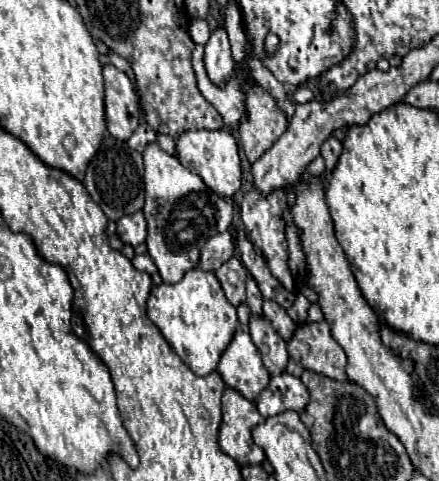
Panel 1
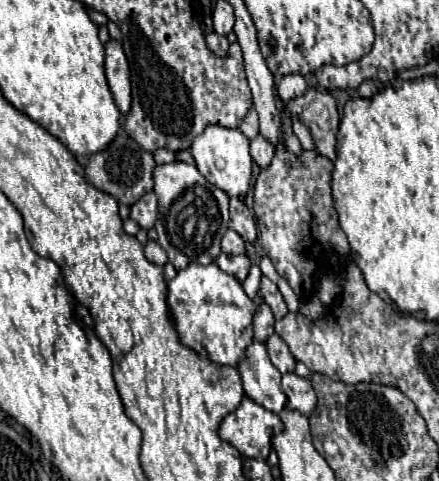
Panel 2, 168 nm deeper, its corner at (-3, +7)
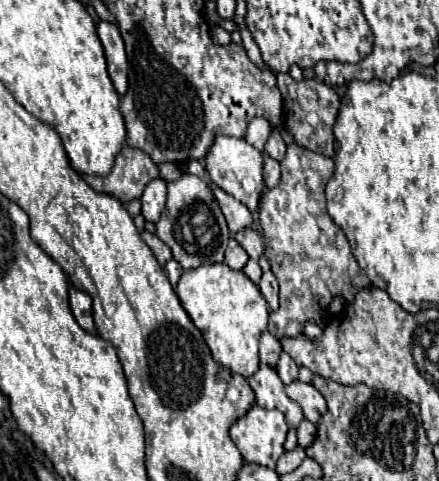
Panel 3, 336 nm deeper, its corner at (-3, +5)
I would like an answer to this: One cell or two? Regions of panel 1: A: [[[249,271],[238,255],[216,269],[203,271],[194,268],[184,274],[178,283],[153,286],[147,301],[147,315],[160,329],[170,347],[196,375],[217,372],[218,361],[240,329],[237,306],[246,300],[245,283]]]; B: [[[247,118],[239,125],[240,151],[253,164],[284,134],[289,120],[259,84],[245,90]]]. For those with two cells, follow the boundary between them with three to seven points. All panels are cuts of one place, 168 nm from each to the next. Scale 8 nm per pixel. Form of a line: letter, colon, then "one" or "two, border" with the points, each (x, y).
A: two, border (213, 271), (225, 297), (236, 306)
B: one

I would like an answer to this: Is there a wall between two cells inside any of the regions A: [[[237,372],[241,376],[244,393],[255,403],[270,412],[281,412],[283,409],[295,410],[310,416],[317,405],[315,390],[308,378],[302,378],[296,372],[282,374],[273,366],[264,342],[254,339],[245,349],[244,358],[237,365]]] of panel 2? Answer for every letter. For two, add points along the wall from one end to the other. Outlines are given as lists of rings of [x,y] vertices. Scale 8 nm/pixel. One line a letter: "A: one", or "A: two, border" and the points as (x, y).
A: two, border (282, 374), (280, 389), (285, 397), (284, 408)

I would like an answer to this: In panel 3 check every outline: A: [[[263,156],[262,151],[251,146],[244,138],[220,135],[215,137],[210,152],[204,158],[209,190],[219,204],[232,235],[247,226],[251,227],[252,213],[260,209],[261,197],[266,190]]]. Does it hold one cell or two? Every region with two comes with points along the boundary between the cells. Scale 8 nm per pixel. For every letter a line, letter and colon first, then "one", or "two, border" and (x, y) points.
A: two, border (209, 181), (211, 180), (224, 191), (238, 199), (251, 213)

